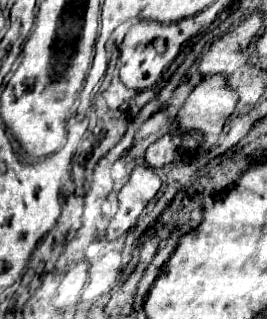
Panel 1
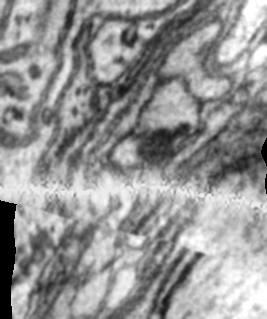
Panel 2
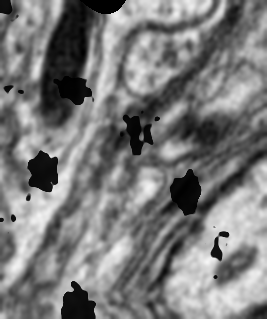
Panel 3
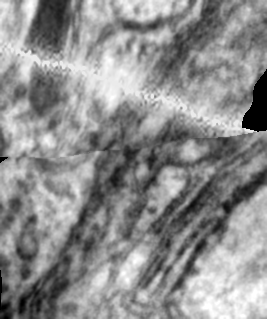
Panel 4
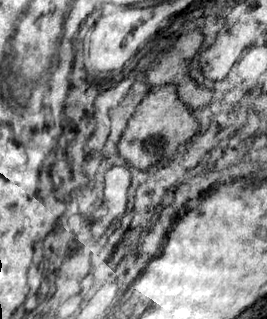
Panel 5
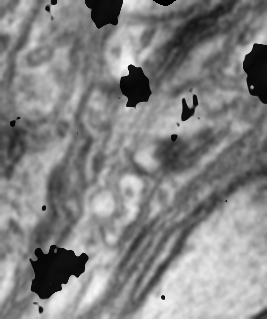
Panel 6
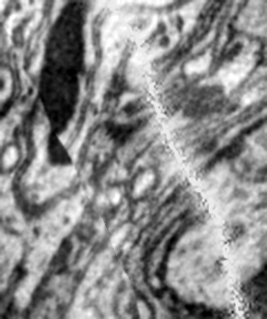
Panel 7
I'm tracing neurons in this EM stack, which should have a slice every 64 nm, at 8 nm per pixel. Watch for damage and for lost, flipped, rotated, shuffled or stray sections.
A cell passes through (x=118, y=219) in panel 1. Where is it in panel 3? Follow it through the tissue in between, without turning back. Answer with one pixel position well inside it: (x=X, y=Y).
(x=150, y=181)

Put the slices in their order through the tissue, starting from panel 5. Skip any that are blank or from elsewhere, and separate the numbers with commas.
5, 6, 2, 1, 4, 3, 7

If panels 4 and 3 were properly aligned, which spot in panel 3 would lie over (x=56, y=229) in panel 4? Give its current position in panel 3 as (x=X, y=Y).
(x=32, y=230)

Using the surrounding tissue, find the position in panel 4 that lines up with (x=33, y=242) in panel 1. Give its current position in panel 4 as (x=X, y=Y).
(x=57, y=241)

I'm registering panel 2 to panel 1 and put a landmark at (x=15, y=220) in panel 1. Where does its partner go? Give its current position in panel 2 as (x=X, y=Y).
(x=39, y=222)

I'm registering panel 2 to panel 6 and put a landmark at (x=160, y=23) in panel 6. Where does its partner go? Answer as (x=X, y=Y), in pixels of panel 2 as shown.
(x=136, y=20)

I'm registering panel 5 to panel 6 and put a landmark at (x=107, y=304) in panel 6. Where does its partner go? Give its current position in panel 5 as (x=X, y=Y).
(x=119, y=311)

